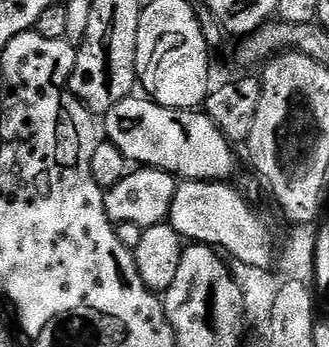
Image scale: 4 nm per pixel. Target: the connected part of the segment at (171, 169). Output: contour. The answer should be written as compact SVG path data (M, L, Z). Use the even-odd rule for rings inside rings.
M131 97L112 105L104 117L105 138L127 161L142 167L166 171L179 180L229 180L238 167L235 148L229 139L216 129L210 116L201 110L165 108L149 97Z

